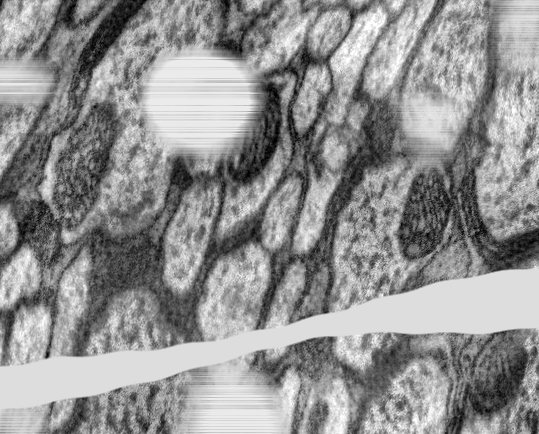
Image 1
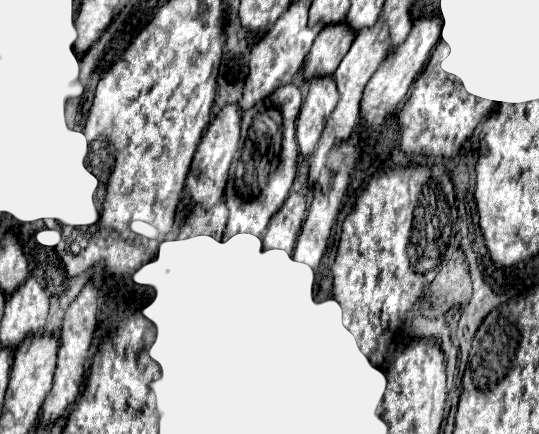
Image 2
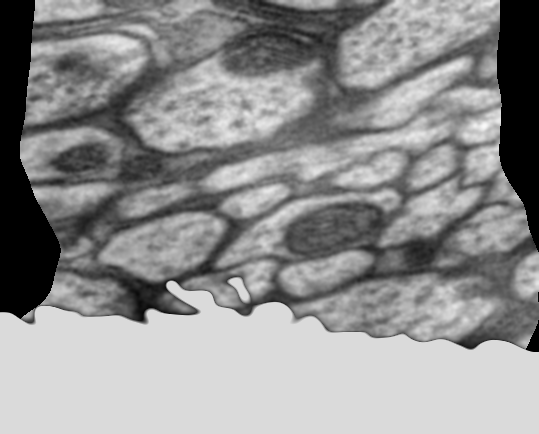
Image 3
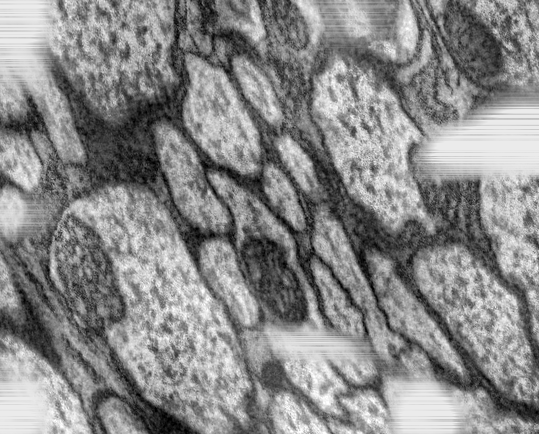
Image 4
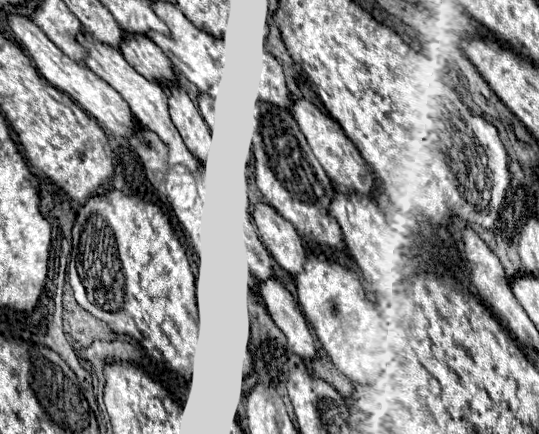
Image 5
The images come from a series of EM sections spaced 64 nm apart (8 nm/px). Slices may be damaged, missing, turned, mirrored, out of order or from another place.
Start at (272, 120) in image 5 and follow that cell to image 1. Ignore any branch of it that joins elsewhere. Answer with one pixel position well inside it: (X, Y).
(254, 160)

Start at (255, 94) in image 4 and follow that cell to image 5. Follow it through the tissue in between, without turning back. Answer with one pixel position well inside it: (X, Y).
(282, 307)

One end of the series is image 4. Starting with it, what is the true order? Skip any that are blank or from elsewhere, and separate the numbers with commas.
4, 3, 2, 1, 5

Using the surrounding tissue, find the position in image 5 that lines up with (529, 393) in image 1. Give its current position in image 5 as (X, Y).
(31, 422)

